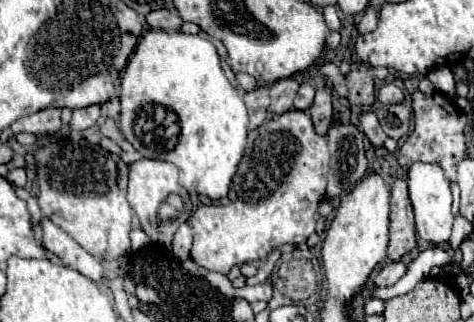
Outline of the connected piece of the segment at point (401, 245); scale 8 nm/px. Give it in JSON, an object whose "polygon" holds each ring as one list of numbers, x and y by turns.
{"polygon":[[395,180,391,186,391,240,387,248,389,260,397,262,405,254,409,254,415,244,415,222,413,222,413,206,409,200,409,190,405,180]]}

